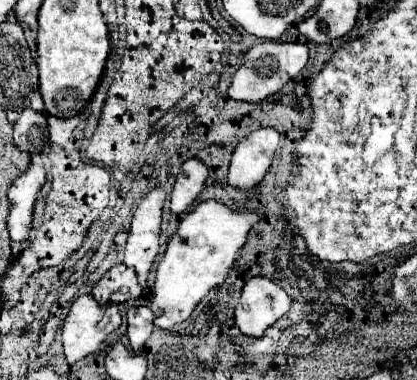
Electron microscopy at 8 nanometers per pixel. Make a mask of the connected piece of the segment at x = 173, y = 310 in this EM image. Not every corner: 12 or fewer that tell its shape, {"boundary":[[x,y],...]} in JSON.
{"boundary":[[189,211],[157,265],[155,325],[221,285],[257,213]]}

